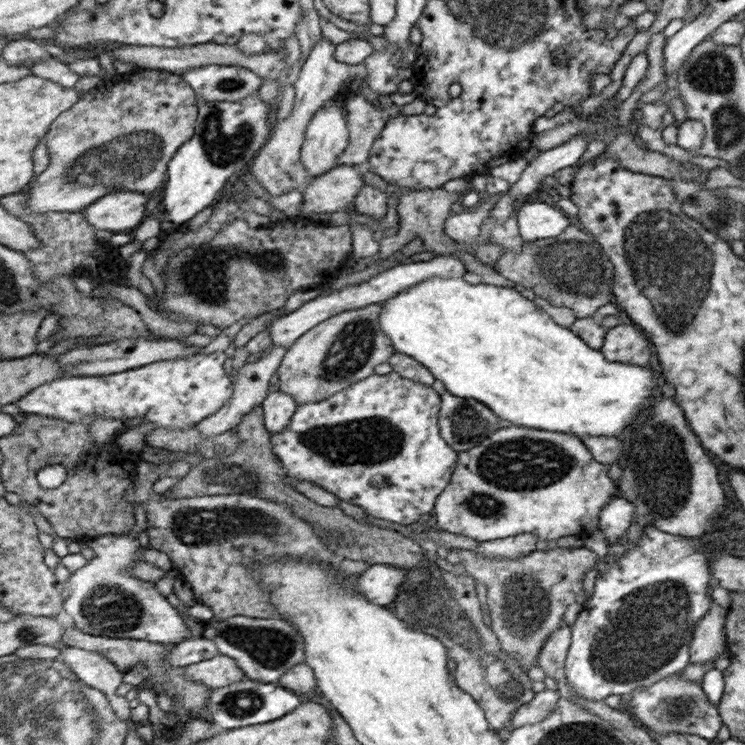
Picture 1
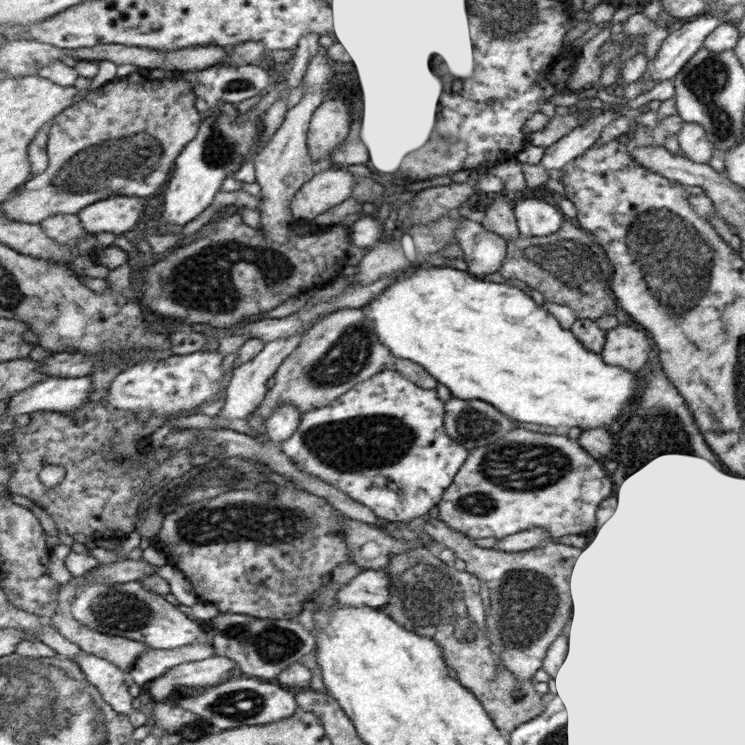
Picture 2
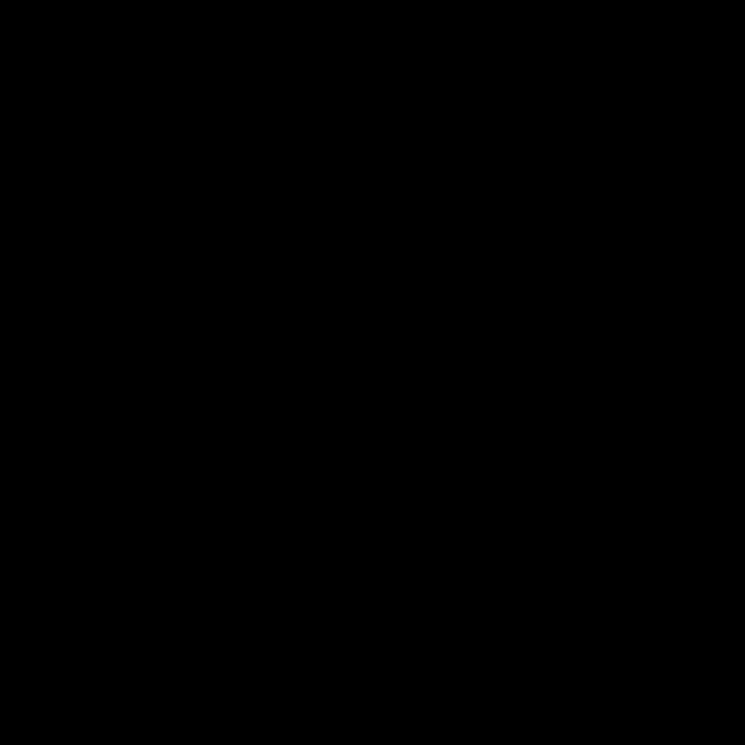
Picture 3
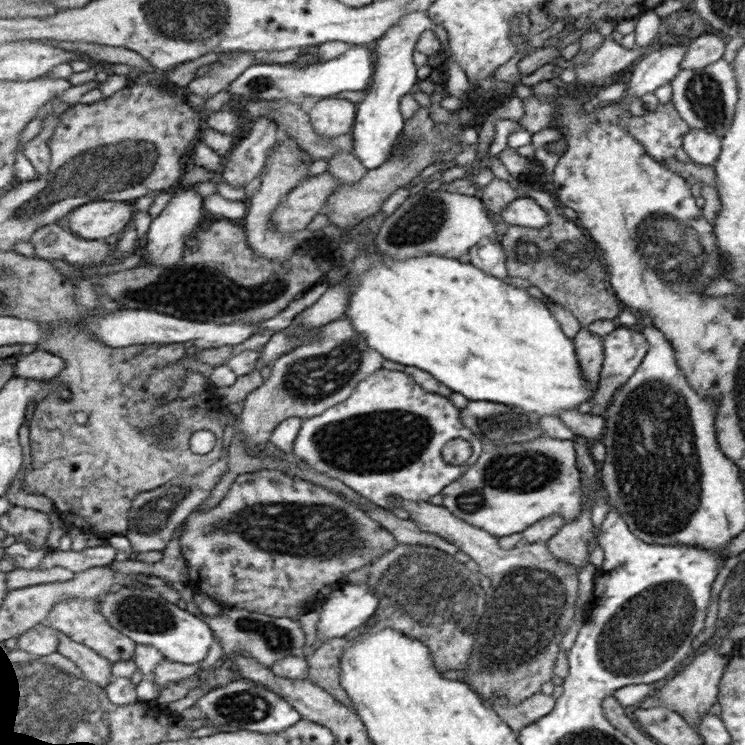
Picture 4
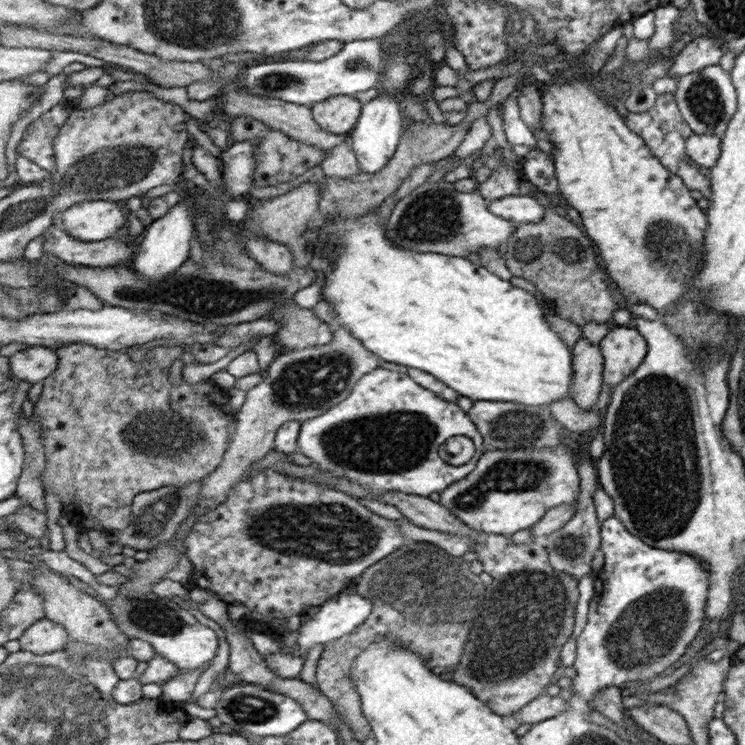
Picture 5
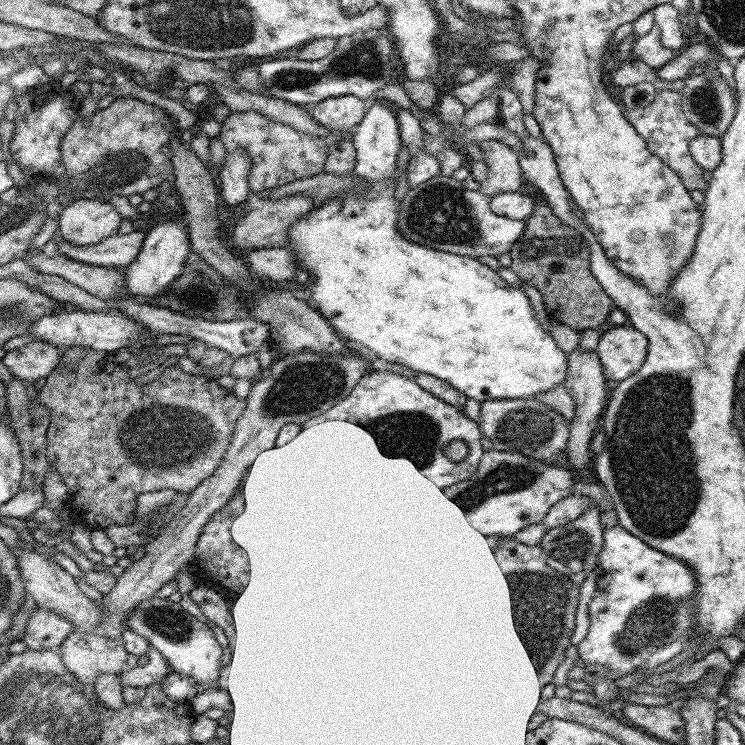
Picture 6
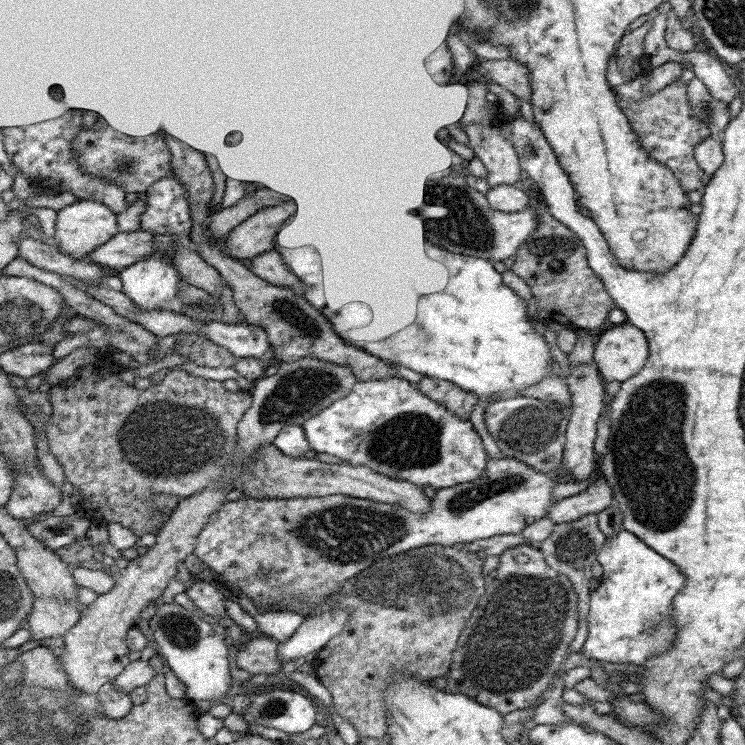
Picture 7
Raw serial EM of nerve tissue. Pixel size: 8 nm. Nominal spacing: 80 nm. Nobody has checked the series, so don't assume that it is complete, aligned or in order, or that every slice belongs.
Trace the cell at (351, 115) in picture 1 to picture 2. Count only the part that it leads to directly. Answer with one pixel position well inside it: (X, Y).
(355, 151)

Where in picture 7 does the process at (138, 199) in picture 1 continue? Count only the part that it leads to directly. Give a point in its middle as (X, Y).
(84, 225)

